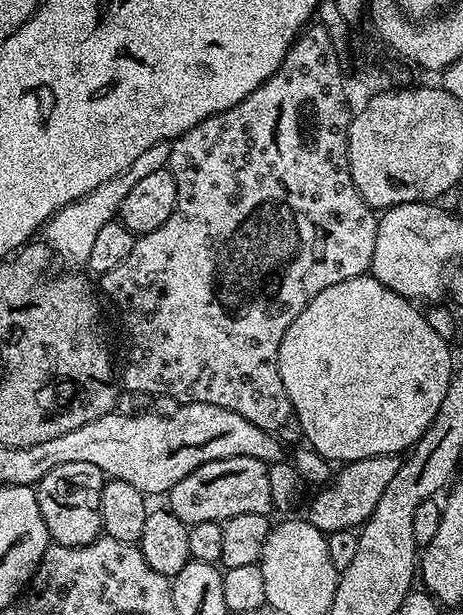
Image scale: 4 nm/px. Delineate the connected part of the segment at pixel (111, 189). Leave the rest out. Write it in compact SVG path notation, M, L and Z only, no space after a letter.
M171 141L154 143L154 147L148 148L142 155L138 155L138 159L134 159L134 163L130 163L130 167L126 167L126 171L114 175L114 179L106 179L106 183L94 187L94 191L90 191L86 196L78 198L77 201L72 201L66 207L62 207L49 219L48 224L42 230L43 240L50 246L51 252L55 256L57 253L58 256L65 257L72 264L69 266L87 266L98 231L102 231L102 227L106 227L106 223L113 221L119 214L122 199L126 199L128 192L141 179L146 175L151 175L153 171L158 171L167 166L171 150Z

